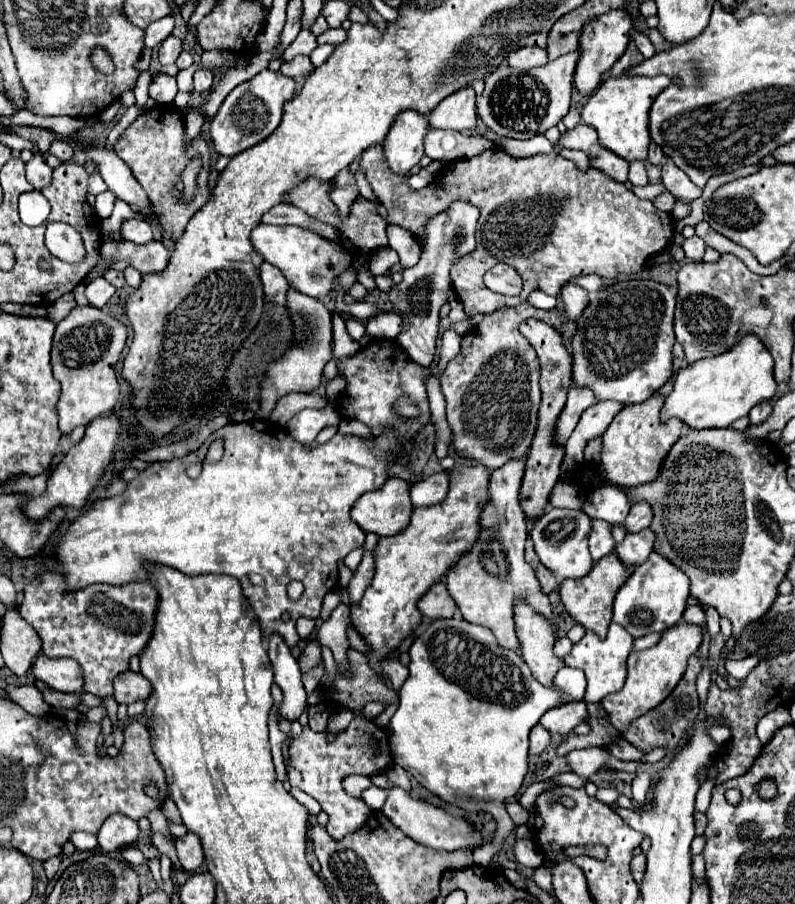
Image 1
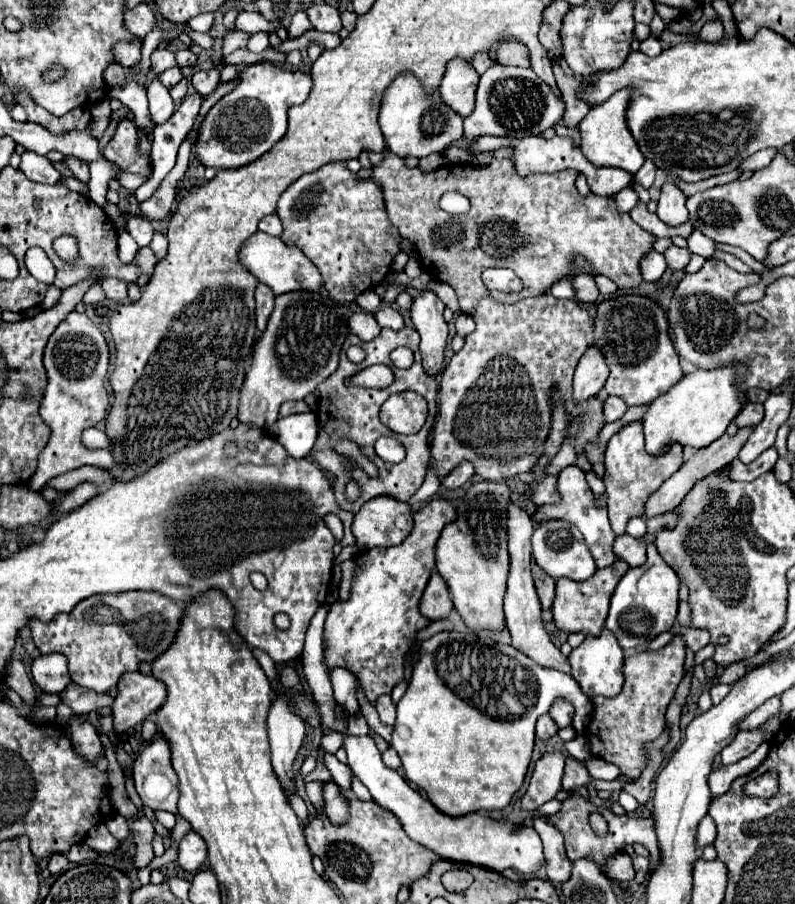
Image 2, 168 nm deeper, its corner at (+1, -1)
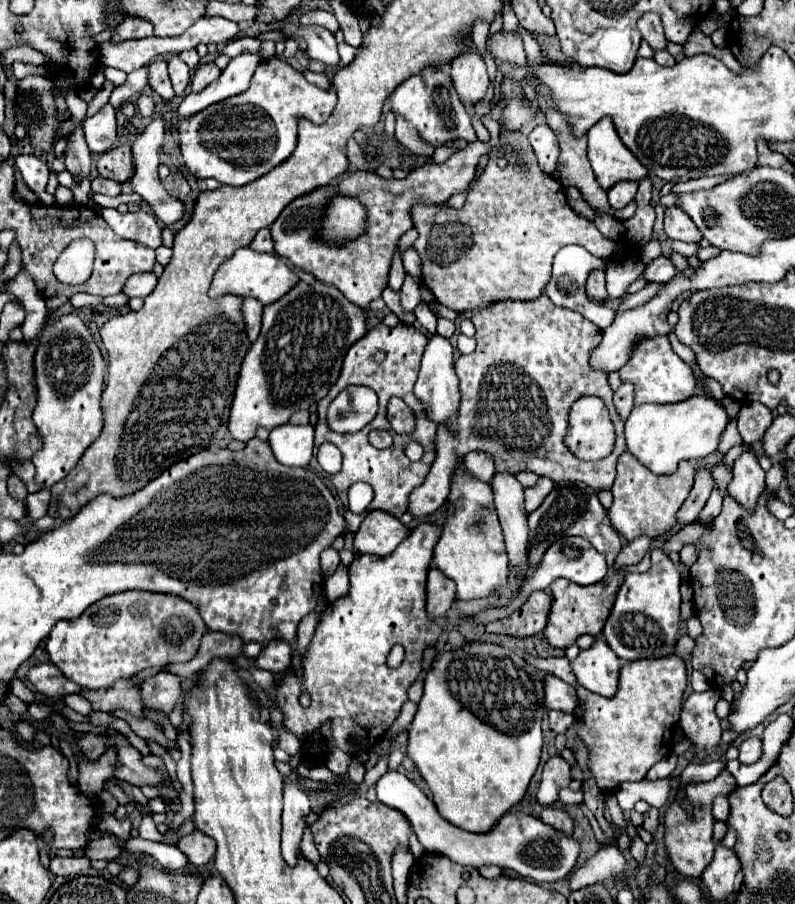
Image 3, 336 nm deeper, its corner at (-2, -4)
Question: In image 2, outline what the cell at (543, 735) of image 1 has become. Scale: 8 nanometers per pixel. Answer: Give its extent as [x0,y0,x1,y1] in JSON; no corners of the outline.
[537,715,559,741]

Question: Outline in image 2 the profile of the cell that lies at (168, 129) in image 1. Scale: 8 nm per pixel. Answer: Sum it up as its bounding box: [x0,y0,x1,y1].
[103,119,151,175]

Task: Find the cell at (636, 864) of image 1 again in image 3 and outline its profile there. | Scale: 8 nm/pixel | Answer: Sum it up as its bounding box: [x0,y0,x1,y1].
[630,836,646,864]

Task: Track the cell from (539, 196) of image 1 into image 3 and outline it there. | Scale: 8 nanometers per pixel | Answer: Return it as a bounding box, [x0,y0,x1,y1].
[412,132,636,314]

